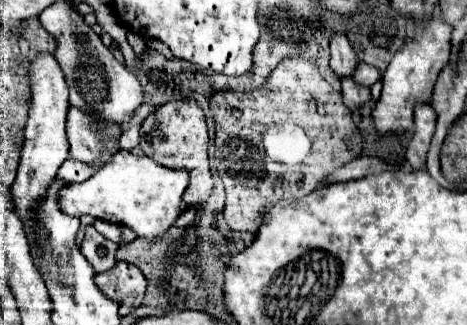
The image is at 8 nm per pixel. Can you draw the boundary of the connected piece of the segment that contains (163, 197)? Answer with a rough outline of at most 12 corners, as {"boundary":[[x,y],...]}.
{"boundary":[[119,150],[59,208],[153,242],[183,212],[185,168]]}

